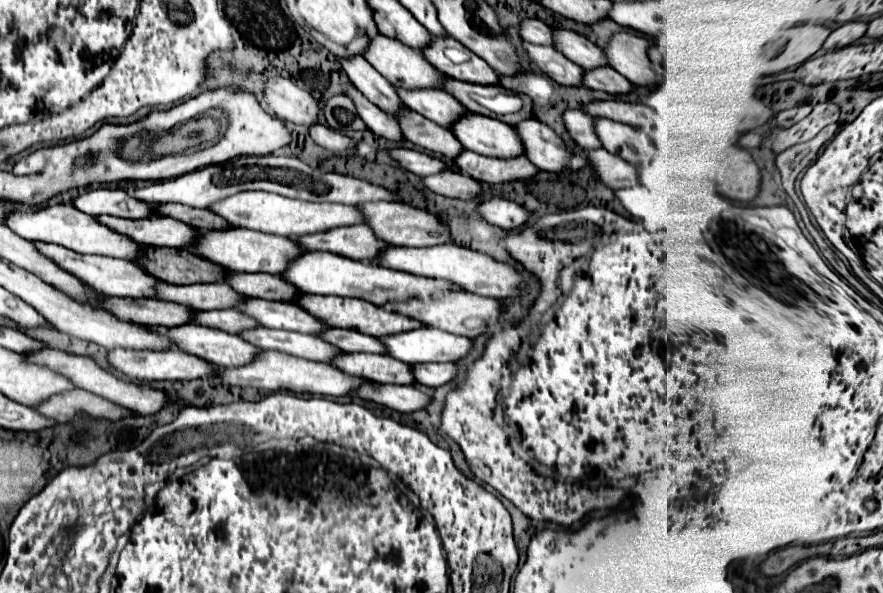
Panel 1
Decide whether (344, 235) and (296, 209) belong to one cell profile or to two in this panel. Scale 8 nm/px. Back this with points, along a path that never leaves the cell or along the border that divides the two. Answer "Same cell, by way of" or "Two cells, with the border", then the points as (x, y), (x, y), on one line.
Two cells, with the border (290, 237), (297, 237), (300, 235), (305, 235), (306, 233), (322, 232), (326, 229), (338, 228), (339, 226), (352, 226), (358, 224), (360, 221)

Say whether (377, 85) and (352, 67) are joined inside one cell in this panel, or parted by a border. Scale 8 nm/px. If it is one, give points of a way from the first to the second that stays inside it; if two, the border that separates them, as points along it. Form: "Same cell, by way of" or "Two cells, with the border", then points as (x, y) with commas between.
Same cell, by way of (378, 83)

